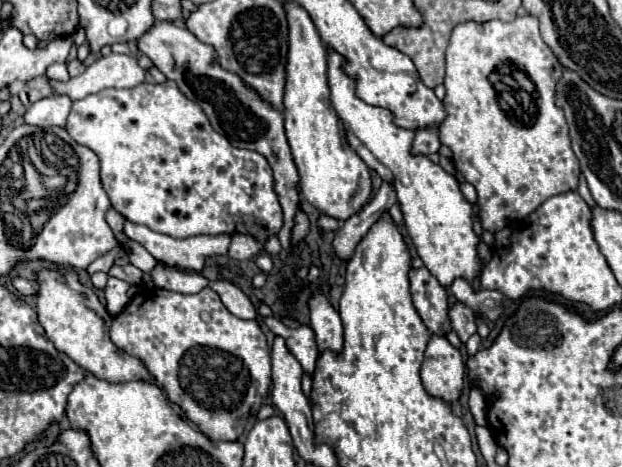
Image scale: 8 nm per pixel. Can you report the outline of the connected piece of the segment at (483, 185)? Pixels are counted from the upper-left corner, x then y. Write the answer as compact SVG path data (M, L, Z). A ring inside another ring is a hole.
M523 16L523 18L515 18L513 22L503 22L503 20L487 20L487 22L461 22L453 28L451 32L451 40L449 40L449 46L447 46L447 74L445 74L445 88L447 88L447 94L445 94L445 100L443 100L443 106L445 106L445 112L447 112L447 118L441 122L441 144L449 146L451 152L453 152L453 162L455 166L459 168L459 172L463 174L463 178L475 186L477 194L479 194L479 218L481 218L481 226L485 230L491 230L491 232L497 232L497 230L503 230L505 228L505 220L507 218L515 218L515 220L521 220L525 216L529 216L541 202L545 202L547 198L551 198L553 194L561 194L561 192L569 192L569 190L577 190L577 176L579 176L579 162L577 162L577 156L575 152L571 150L571 140L569 140L569 128L567 128L567 122L565 122L565 116L563 116L563 108L557 106L557 98L555 98L555 92L557 92L557 82L561 80L561 70L557 66L557 58L553 56L553 52L549 50L549 46L545 46L541 34L539 34L539 22L537 18L533 16ZM517 78L521 78L521 92L517 92L515 84ZM495 80L503 84L503 88L509 90L509 100L505 98L507 106L509 108L503 108L501 106L501 96L499 96L499 90L495 86Z

